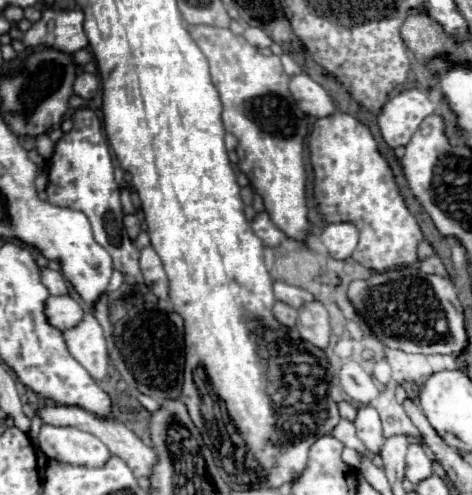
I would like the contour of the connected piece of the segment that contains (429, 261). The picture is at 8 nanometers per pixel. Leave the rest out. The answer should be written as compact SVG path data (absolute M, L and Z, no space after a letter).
M428 256L420 262L420 270L426 274L438 274L438 276L448 276L442 260L438 256Z

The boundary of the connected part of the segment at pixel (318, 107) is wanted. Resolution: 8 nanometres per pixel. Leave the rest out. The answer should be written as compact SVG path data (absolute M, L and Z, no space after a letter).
M308 74L292 76L288 86L290 86L290 92L292 92L298 108L304 114L320 118L320 116L328 116L336 110L330 96L326 94L326 90L318 82L314 82Z

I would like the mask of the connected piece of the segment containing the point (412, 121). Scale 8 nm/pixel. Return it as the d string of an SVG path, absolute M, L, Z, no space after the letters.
M410 88L390 98L382 112L378 114L378 126L384 142L394 150L398 146L406 146L412 134L418 130L420 122L434 114L438 104L430 94Z

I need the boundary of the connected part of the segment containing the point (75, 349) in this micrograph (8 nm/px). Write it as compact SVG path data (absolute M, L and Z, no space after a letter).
M86 312L74 328L64 330L64 342L68 346L68 352L88 370L94 380L102 380L106 376L106 338L102 326L92 312Z

